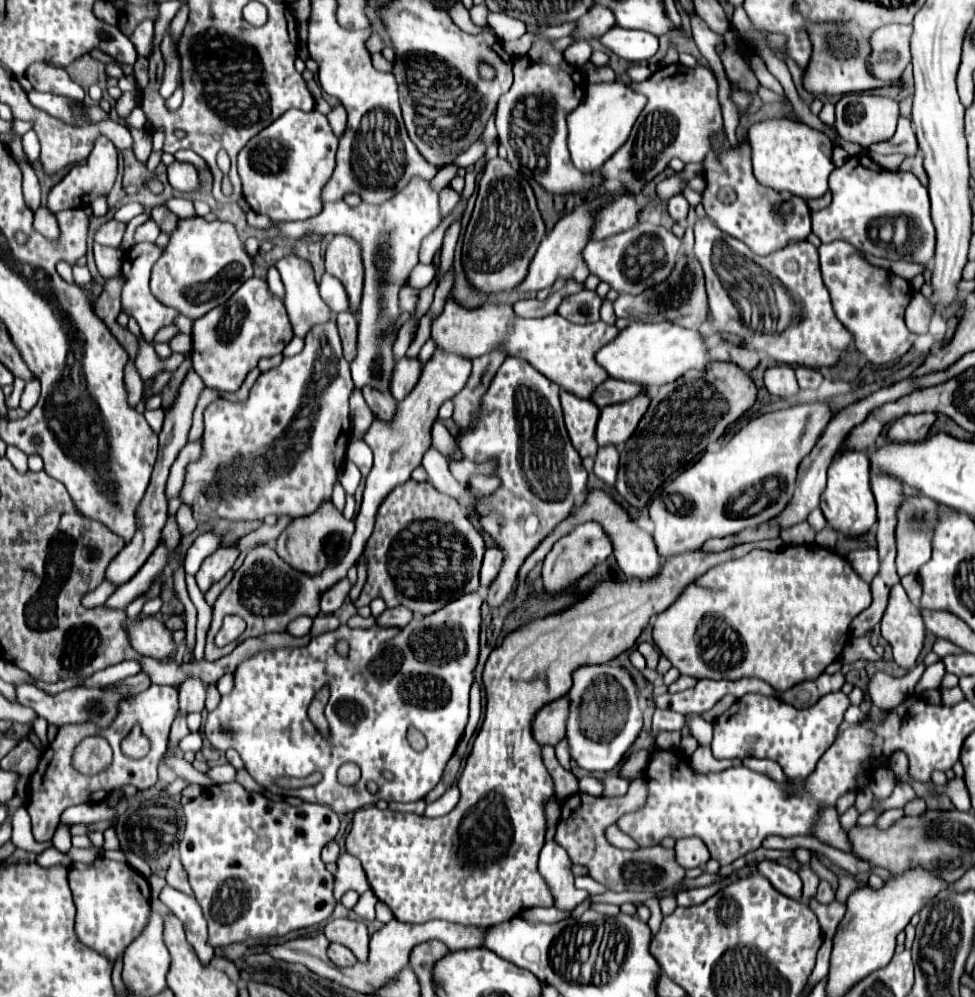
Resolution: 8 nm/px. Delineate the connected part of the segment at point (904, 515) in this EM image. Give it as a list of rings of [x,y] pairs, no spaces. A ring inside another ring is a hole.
[[[906,496],[898,510],[896,526],[896,568],[898,576],[914,574],[922,564],[930,560],[932,526],[936,524],[936,504],[932,498]]]

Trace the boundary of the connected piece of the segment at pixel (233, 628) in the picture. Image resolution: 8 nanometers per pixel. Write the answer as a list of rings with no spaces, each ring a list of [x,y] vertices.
[[[226,616],[214,642],[218,646],[226,646],[228,642],[234,642],[244,632],[244,628],[246,628],[246,624],[244,624],[244,620],[240,616]]]

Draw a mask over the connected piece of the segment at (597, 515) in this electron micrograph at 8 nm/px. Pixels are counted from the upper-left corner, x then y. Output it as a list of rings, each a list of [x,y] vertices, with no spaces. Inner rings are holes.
[[[600,490],[590,492],[590,494],[586,496],[584,504],[578,506],[578,508],[574,510],[574,514],[572,514],[570,518],[566,518],[566,520],[556,528],[554,538],[546,538],[542,546],[546,546],[546,548],[552,546],[552,542],[556,542],[560,536],[564,536],[564,534],[566,534],[568,530],[572,530],[576,524],[582,524],[582,522],[588,522],[588,520],[598,520],[598,522],[606,528],[606,532],[610,534],[610,538],[612,538],[612,542],[614,542],[614,556],[616,556],[616,560],[618,560],[618,566],[620,566],[620,570],[622,570],[628,578],[652,580],[656,574],[660,574],[660,568],[662,568],[664,562],[662,562],[660,554],[656,552],[656,544],[654,544],[652,536],[650,536],[648,532],[640,530],[638,524],[632,522],[632,520],[628,518],[628,514],[626,514],[608,494],[604,494],[604,492],[600,492]]]

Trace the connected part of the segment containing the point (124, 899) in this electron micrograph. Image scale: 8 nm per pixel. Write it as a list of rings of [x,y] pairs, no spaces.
[[[96,858],[92,864],[74,862],[68,870],[76,904],[76,934],[92,950],[116,960],[120,952],[142,932],[148,920],[148,880],[128,864]]]

